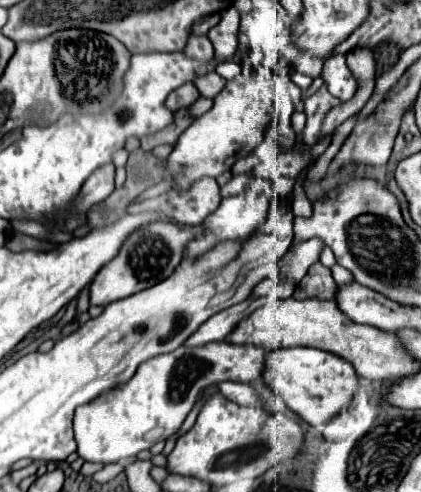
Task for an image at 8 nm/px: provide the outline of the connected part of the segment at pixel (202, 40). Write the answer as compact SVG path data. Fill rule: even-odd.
M192 34L186 46L186 54L196 60L210 60L214 54L210 38L206 34Z

